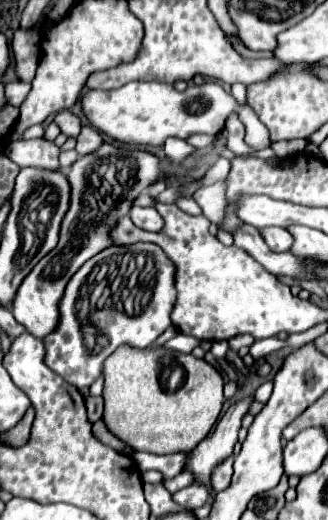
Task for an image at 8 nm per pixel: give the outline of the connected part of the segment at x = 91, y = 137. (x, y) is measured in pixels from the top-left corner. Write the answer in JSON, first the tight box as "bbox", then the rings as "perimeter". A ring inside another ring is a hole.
{"bbox":[76,126,102,154],"perimeter":[[[82,126],[82,132],[78,134],[78,140],[76,140],[78,154],[90,154],[98,148],[98,144],[102,144],[100,132],[92,130],[92,126]]]}

